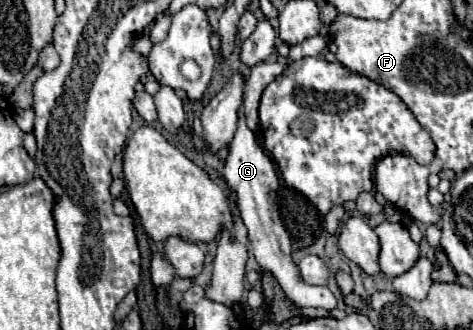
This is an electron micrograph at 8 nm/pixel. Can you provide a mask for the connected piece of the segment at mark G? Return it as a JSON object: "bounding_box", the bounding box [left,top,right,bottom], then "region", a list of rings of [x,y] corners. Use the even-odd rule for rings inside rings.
{"bounding_box":[222,113,336,311],"region":[[[240,113],[238,117],[238,129],[236,137],[232,141],[232,147],[228,149],[228,157],[222,169],[224,183],[228,191],[234,195],[234,205],[240,211],[240,217],[248,229],[248,239],[252,245],[252,253],[258,261],[258,265],[264,271],[270,271],[276,281],[280,283],[286,297],[298,305],[298,307],[322,307],[326,311],[332,311],[336,307],[336,299],[330,293],[328,287],[314,287],[300,281],[298,267],[292,261],[292,243],[282,227],[280,213],[278,213],[278,189],[280,189],[280,177],[276,171],[276,165],[272,157],[256,143],[254,133],[246,125],[246,117]]]}

